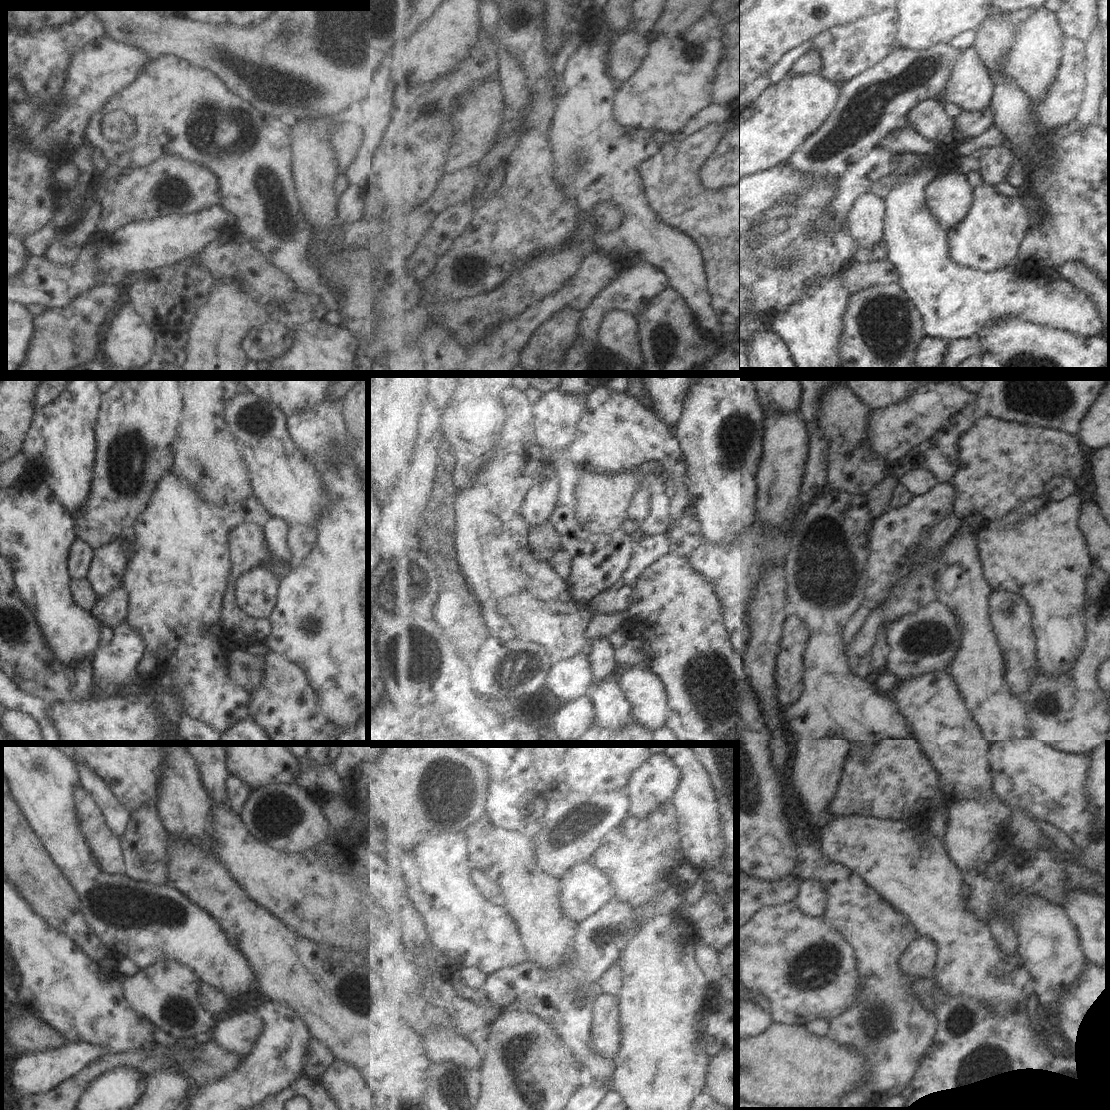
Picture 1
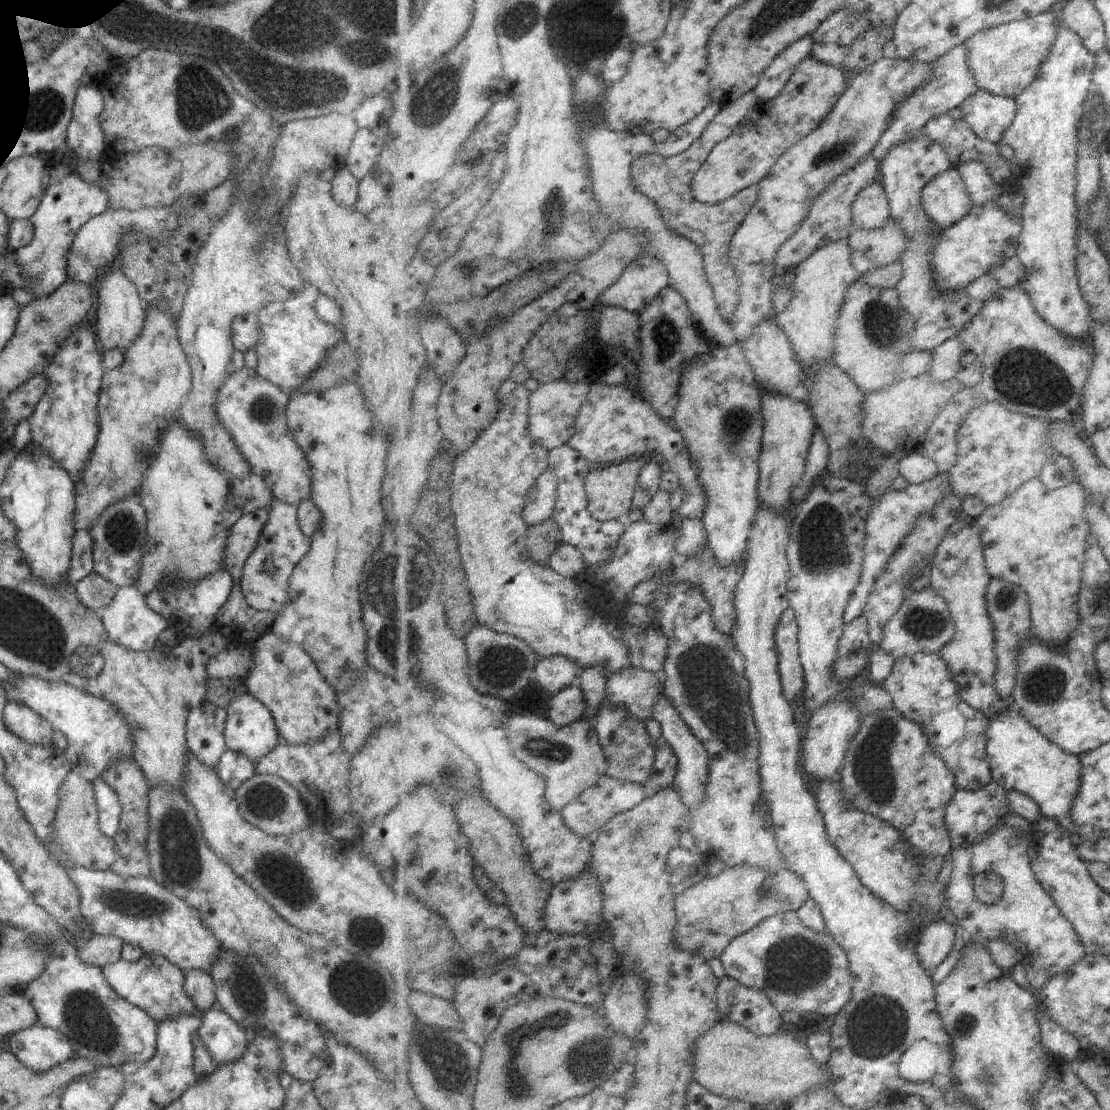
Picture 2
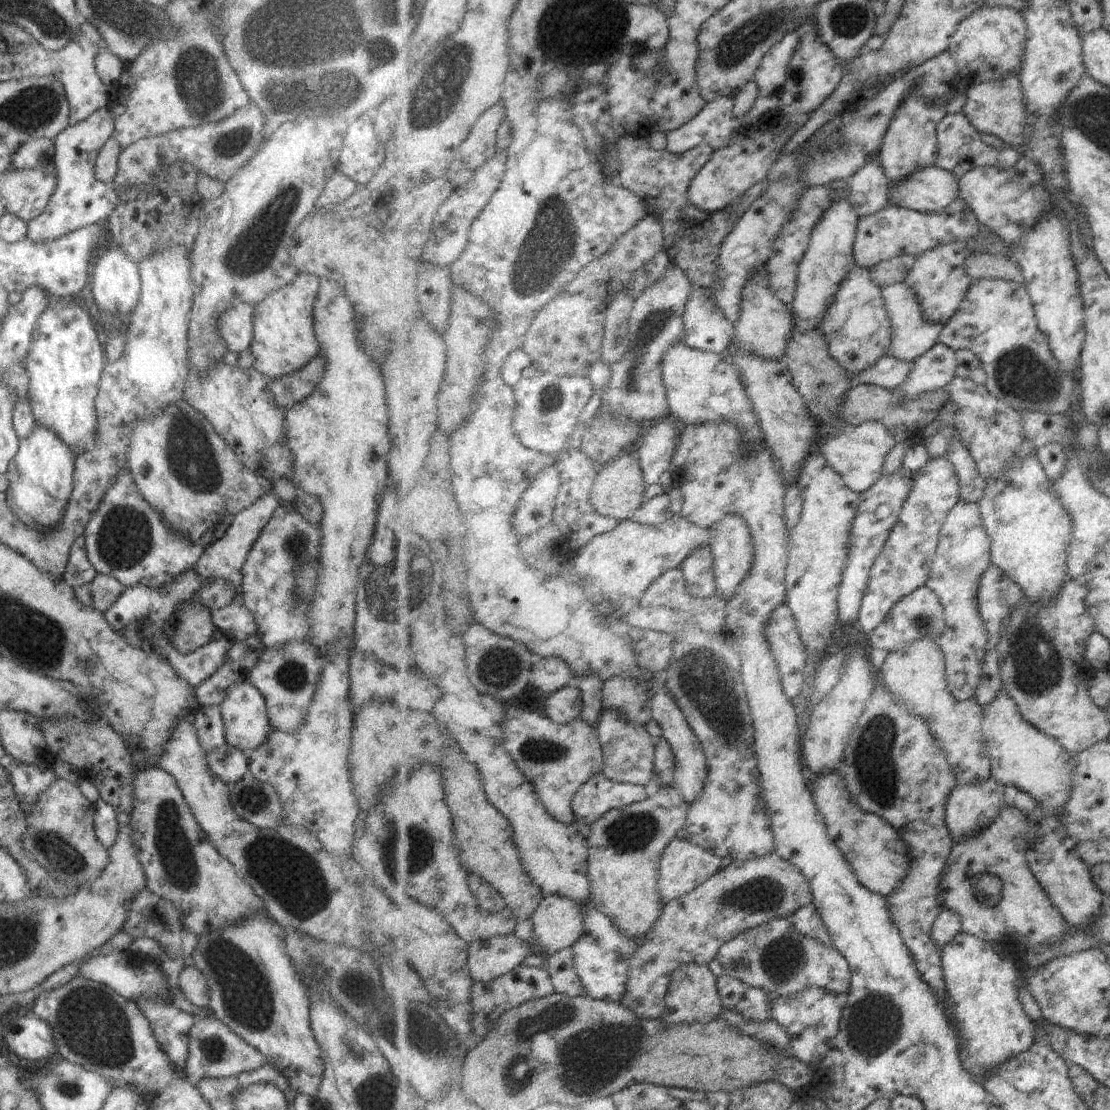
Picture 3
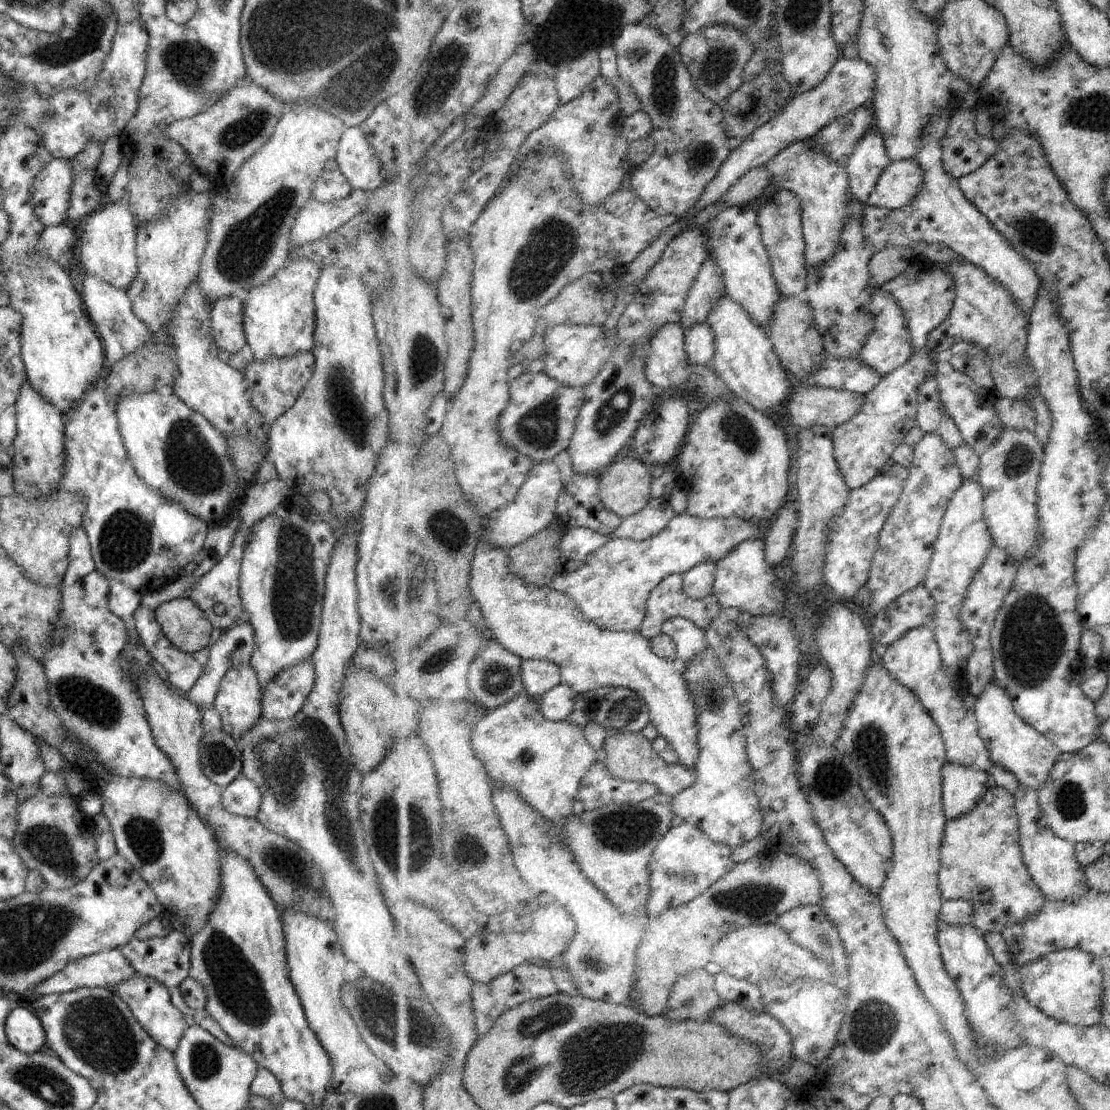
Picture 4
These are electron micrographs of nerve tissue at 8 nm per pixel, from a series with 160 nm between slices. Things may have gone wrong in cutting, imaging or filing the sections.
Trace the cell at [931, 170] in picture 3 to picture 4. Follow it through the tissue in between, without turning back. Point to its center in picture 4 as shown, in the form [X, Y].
[903, 180]

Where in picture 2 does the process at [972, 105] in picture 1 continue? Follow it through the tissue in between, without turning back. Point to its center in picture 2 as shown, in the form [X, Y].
[953, 83]

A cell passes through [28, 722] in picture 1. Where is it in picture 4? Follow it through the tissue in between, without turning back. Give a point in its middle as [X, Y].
[21, 764]

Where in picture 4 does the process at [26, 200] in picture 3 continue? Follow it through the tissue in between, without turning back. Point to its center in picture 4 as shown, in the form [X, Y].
[50, 200]

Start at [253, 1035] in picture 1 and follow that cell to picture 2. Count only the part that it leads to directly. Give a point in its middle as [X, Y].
[226, 1040]

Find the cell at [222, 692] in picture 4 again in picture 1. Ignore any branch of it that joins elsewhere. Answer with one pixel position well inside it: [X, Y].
[255, 751]

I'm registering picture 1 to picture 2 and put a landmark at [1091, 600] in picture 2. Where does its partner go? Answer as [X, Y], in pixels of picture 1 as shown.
[1091, 610]

